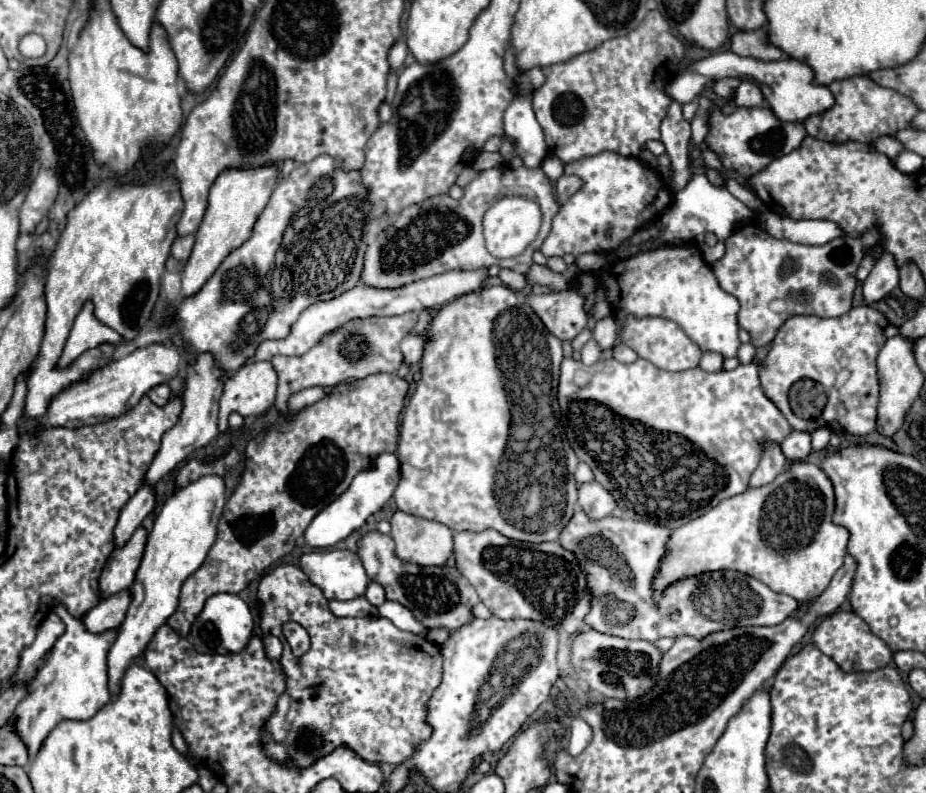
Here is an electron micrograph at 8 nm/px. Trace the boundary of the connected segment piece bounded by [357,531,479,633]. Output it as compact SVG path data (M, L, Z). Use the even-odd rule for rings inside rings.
M371 531L359 539L359 557L371 581L377 581L385 589L385 597L389 601L397 601L407 607L419 623L427 629L447 629L455 633L459 627L471 623L475 619L473 607L479 603L477 593L471 583L455 569L455 567L421 567L407 561L401 561L395 555L395 545L391 535L383 535L379 531Z

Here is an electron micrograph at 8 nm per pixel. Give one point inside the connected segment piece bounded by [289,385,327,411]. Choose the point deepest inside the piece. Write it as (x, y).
(309, 396)

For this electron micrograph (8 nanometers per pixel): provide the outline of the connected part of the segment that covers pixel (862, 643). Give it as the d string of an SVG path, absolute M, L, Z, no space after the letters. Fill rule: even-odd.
M835 611L829 617L825 617L813 631L813 643L821 653L831 657L847 673L877 671L889 665L893 659L889 645L885 645L885 641L877 635L873 635L869 625L853 611Z

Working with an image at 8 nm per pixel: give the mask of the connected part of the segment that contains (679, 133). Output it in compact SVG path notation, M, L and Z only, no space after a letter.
M673 101L667 109L667 115L661 123L661 141L671 157L671 185L675 191L681 191L691 179L689 167L689 141L691 141L691 125L681 115L681 105Z

